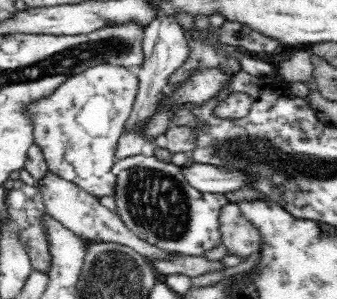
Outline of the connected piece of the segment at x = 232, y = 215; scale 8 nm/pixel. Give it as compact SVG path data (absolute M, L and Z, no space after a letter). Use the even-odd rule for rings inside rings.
M229 203L221 208L219 227L227 255L246 261L260 251L260 233L245 219L238 204Z

